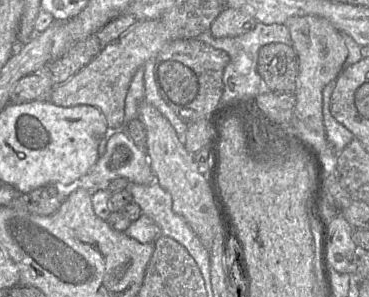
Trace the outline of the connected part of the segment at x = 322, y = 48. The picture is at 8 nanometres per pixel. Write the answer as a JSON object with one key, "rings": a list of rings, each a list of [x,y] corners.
{"rings":[[[317,16],[291,17],[285,24],[290,33],[293,49],[299,59],[299,74],[295,91],[296,115],[311,130],[326,135],[322,116],[322,92],[324,87],[342,71],[348,50],[344,39],[337,29],[327,20]]]}

